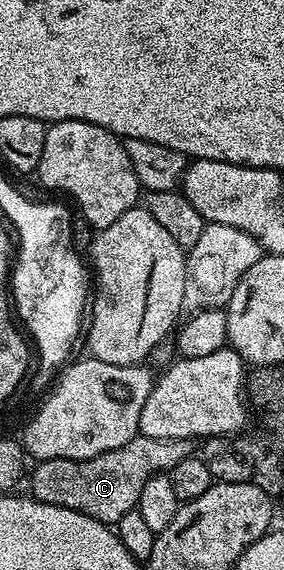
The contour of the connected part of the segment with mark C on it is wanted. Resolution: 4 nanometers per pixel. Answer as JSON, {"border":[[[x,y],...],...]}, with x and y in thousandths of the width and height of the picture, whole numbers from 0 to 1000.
{"border":[[[486,761],[472,770],[454,772],[440,781],[426,781],[426,788],[398,788],[356,795],[342,802],[313,802],[310,805],[141,805],[120,814],[123,821],[106,821],[102,840],[109,833],[109,861],[106,874],[130,877],[137,882],[169,882],[173,886],[215,886],[229,893],[257,893],[271,900],[299,900],[313,907],[327,907],[342,914],[401,921],[426,914],[426,907],[440,907],[440,900],[479,895],[496,872],[496,858],[511,858],[511,844],[525,844],[542,833],[563,830],[595,830],[609,823],[609,816],[623,816],[623,809],[651,809],[669,798],[690,796],[690,779],[669,770],[556,770],[553,767],[511,767]]]}

